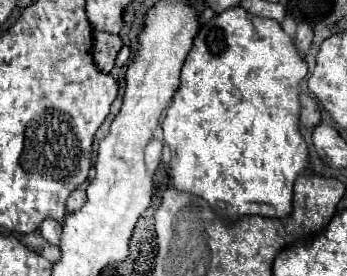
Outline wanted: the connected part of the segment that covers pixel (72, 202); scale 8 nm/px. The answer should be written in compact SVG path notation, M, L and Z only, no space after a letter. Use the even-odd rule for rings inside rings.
M77 188L71 192L71 196L67 198L67 210L73 212L73 210L79 210L83 204L87 202L87 194L83 188Z

